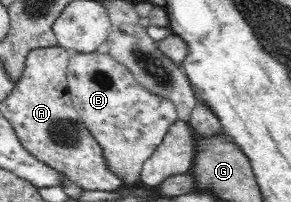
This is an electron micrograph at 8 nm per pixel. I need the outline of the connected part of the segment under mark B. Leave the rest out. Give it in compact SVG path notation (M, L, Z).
M99 52L72 53L67 73L68 90L74 108L91 135L103 148L103 156L105 156L108 169L118 177L123 178L123 183L126 183L127 186L138 184L143 164L153 155L153 151L161 145L169 127L177 121L178 110L170 102L170 99L153 95L142 85L139 85L130 71L121 63L117 63L110 54Z

